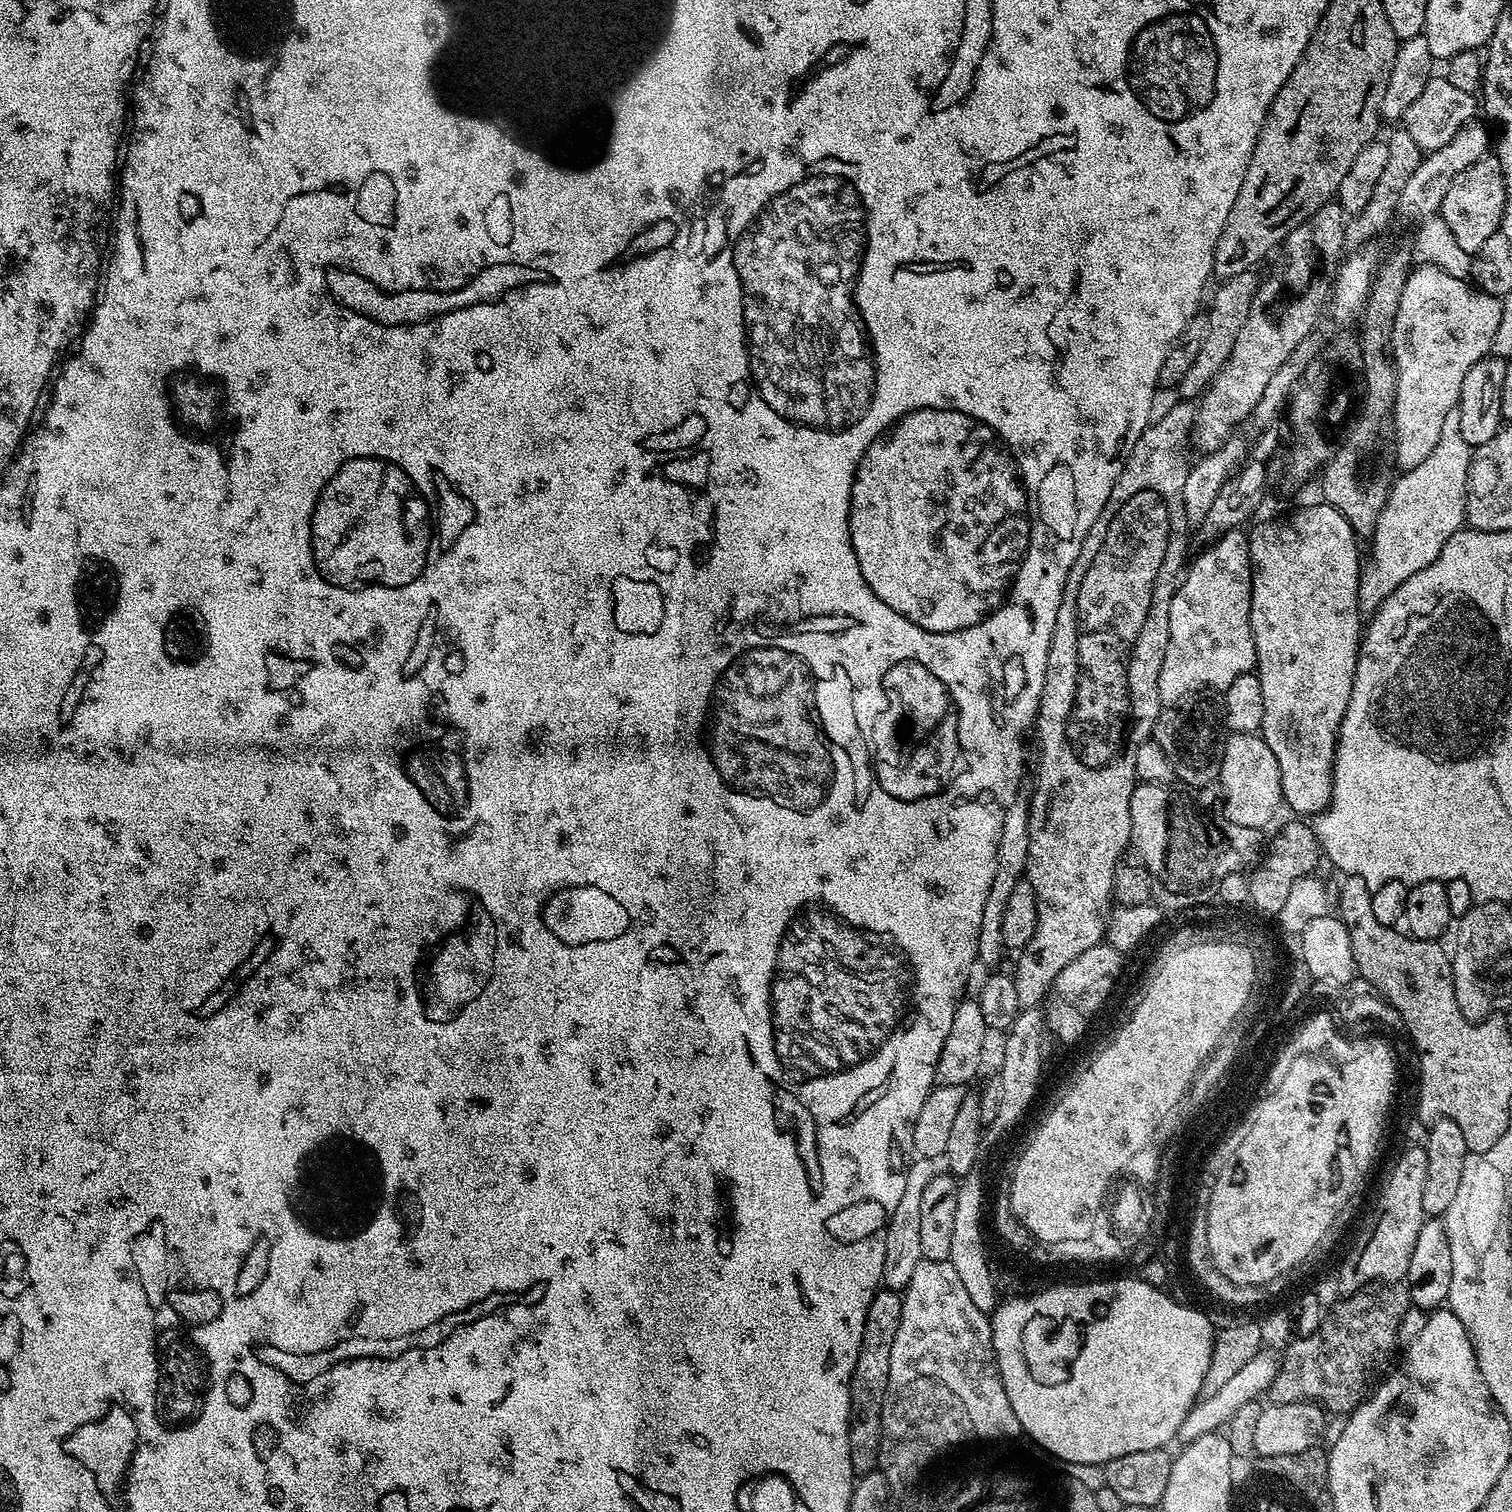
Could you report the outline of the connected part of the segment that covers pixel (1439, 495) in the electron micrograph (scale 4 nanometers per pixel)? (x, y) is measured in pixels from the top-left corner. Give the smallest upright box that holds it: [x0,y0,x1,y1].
[1358,411,1473,618]

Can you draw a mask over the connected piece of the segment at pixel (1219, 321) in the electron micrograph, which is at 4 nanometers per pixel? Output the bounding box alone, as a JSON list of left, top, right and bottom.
[1179,272,1258,392]

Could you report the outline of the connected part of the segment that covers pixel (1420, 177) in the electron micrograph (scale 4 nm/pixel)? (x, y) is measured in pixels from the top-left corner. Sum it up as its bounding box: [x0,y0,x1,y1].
[1399,122,1490,222]

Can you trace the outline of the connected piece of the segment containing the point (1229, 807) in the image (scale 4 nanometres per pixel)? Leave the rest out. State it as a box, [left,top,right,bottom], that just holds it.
[1218,732,1284,829]

